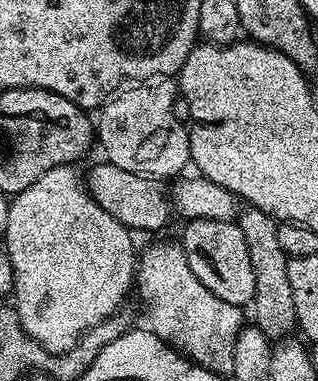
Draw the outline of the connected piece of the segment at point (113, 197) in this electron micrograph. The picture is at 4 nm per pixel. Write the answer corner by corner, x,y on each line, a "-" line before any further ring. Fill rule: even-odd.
102,162
87,172
87,187
90,194
127,229
141,232
157,232
169,220
171,216
171,196
164,188
162,181
157,178
131,174
131,170
122,170
119,166
-
138,228
138,229
137,229

